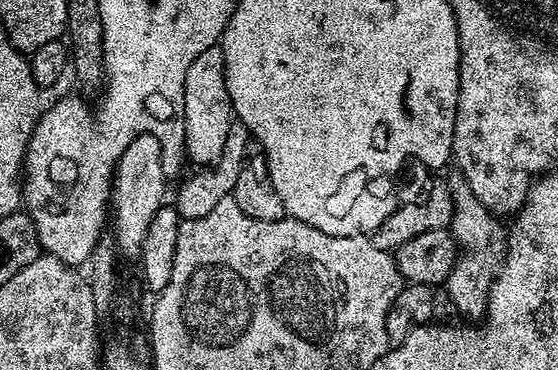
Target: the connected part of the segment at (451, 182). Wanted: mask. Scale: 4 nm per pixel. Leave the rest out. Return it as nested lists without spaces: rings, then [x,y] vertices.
[[[463,174],[453,175],[452,179],[446,180],[455,209],[449,230],[451,236],[455,238],[459,252],[447,278],[445,290],[451,298],[452,305],[467,318],[464,320],[479,321],[486,316],[491,287],[495,284],[500,267],[503,266],[508,232],[499,224],[502,222],[497,216],[489,209],[485,209],[485,205],[481,205],[481,201],[473,195],[473,189],[469,187]]]

